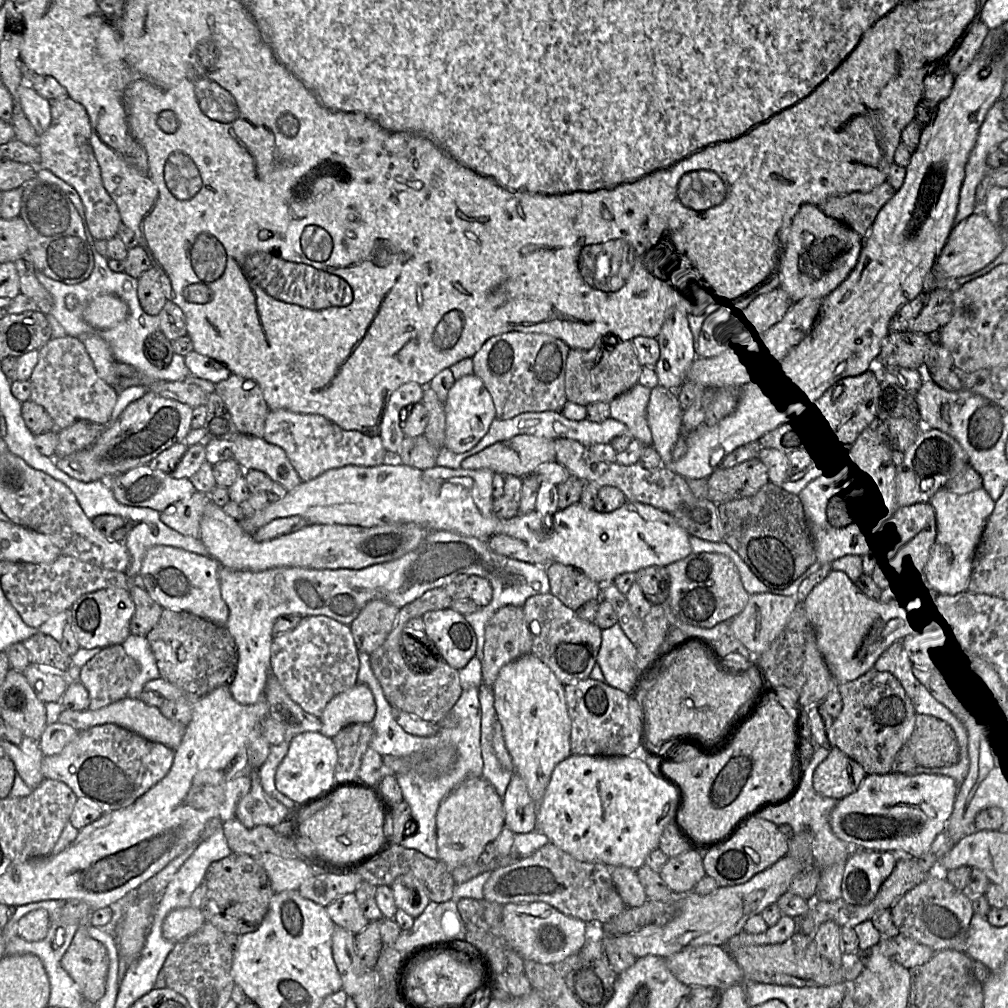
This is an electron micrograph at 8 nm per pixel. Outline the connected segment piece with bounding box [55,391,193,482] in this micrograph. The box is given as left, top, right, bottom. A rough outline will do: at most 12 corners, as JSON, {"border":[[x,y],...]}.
{"border":[[147,391],[90,447],[55,459],[105,481],[184,442],[193,408]]}

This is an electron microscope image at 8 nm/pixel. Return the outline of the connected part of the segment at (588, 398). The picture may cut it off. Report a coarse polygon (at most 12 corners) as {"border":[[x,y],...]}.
{"border":[[632,341],[570,349],[565,395],[610,403],[642,372]]}

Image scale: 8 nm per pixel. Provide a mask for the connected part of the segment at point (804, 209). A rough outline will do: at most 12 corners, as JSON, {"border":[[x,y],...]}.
{"border":[[801,205],[780,257],[793,303],[848,277],[864,238]]}

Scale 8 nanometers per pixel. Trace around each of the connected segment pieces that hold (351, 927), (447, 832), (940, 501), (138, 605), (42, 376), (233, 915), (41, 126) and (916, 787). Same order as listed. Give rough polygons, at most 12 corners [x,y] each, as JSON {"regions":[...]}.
{"regions":[[[354,893],[326,910],[336,926],[354,935],[369,924]],[[483,777],[454,787],[436,814],[438,859],[477,862],[505,826]],[[942,487],[929,502],[936,539],[927,566],[940,593],[968,590],[995,501],[984,488]],[[142,586],[129,593],[136,609],[130,631],[147,636],[164,608]],[[81,340],[38,351],[30,400],[55,429],[106,425],[119,394]],[[258,860],[210,864],[201,910],[223,933],[259,928],[274,895]],[[26,81],[19,88],[23,112],[42,135],[51,122],[50,102]],[[867,775],[830,815],[857,849],[922,858],[959,785]]]}

